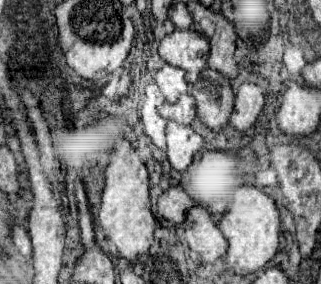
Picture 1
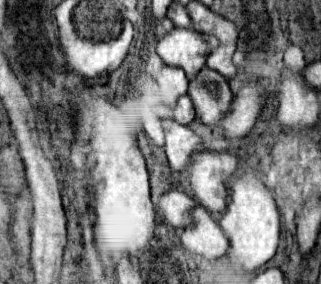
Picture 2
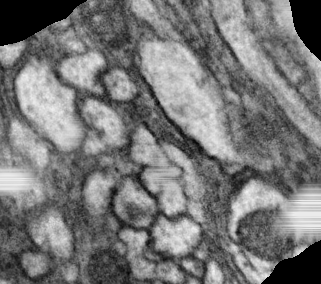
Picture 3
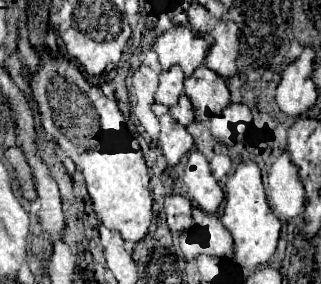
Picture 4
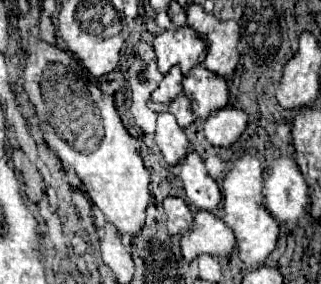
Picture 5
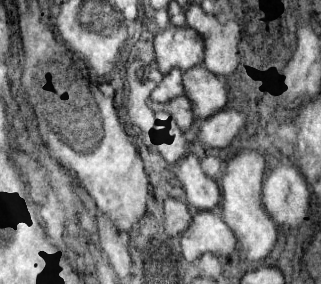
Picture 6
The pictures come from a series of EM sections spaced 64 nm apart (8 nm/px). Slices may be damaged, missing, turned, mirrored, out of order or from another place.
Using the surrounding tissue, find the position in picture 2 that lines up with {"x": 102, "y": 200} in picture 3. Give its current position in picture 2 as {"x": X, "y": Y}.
{"x": 237, "y": 110}

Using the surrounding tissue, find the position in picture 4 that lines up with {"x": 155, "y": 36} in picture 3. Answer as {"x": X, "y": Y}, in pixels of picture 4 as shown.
{"x": 126, "y": 243}

